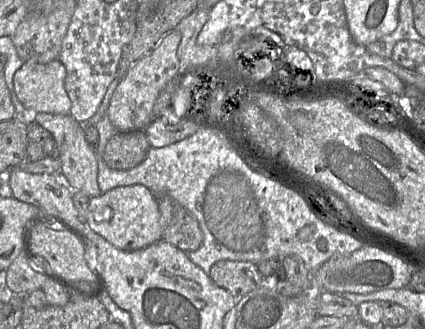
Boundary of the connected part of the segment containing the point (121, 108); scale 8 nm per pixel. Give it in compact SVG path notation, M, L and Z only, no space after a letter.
M178 28L169 31L149 53L138 59L126 72L114 90L107 110L117 131L144 131L154 121L154 106L158 96L183 76L177 56L180 41L181 33Z

